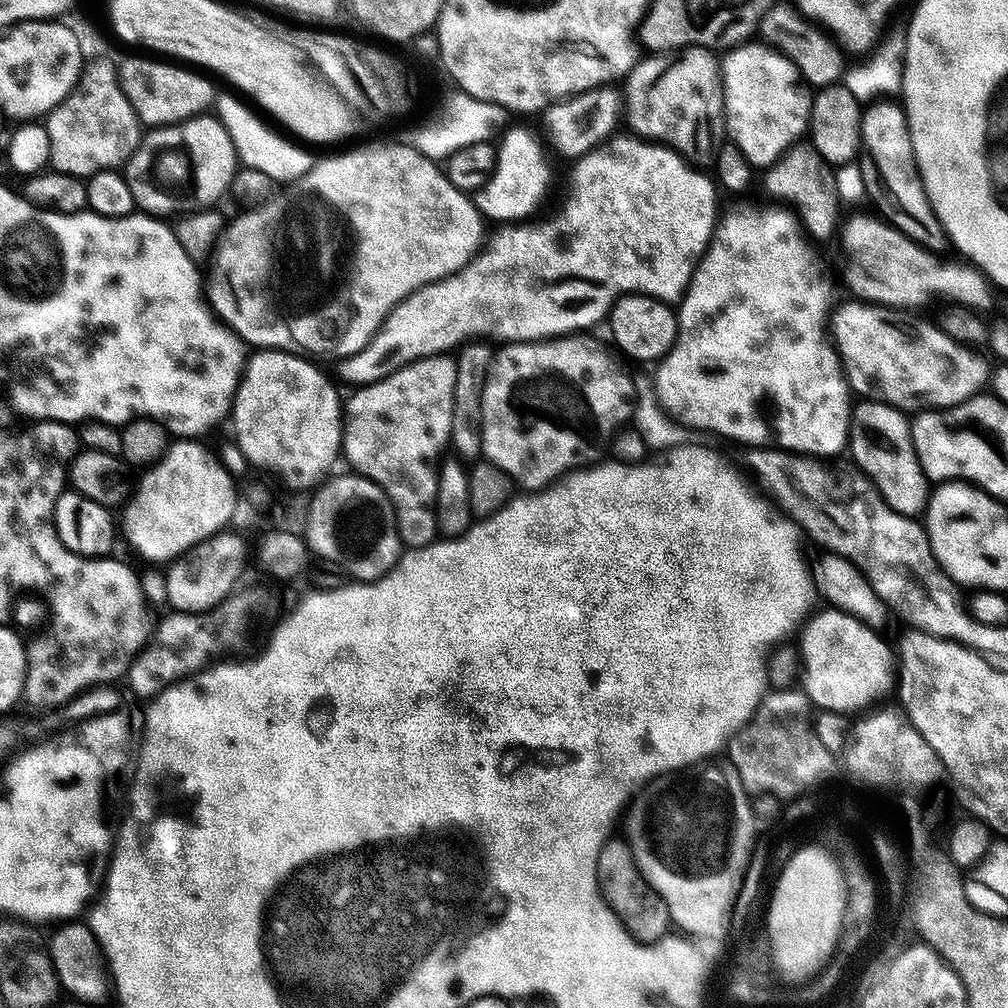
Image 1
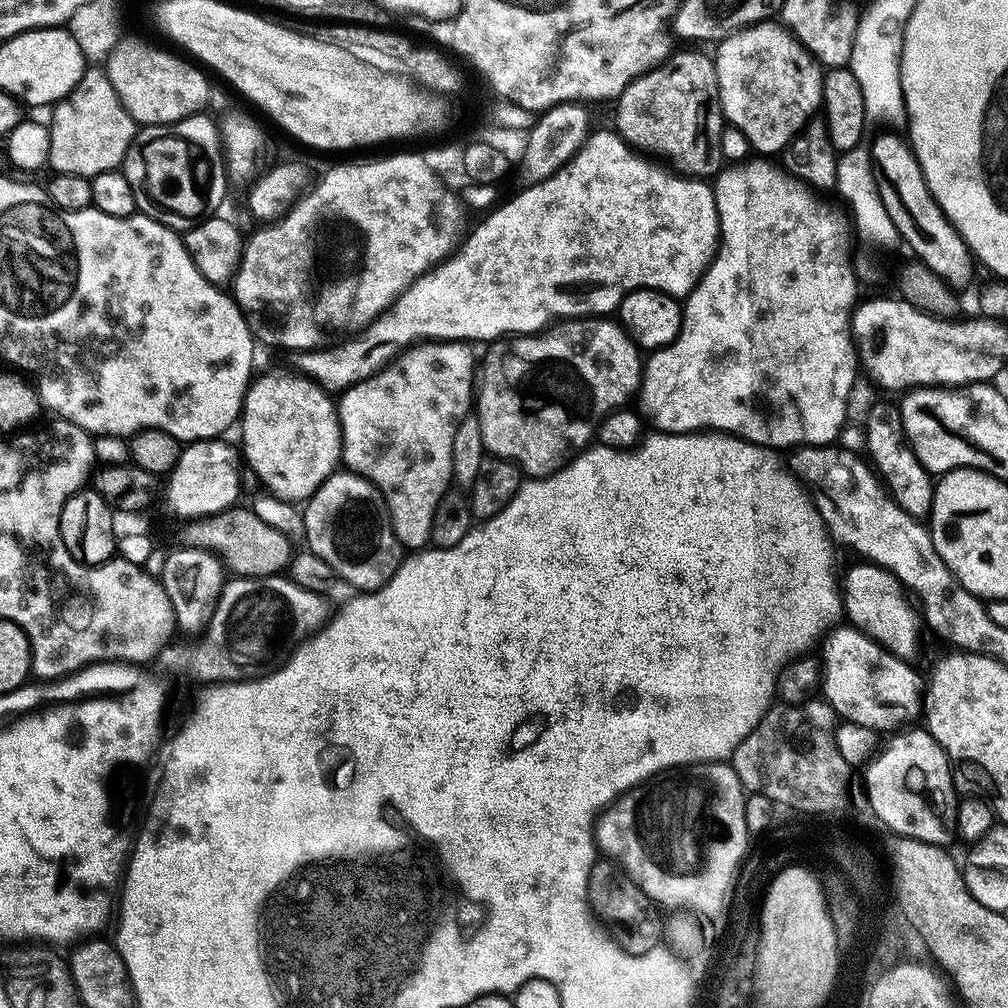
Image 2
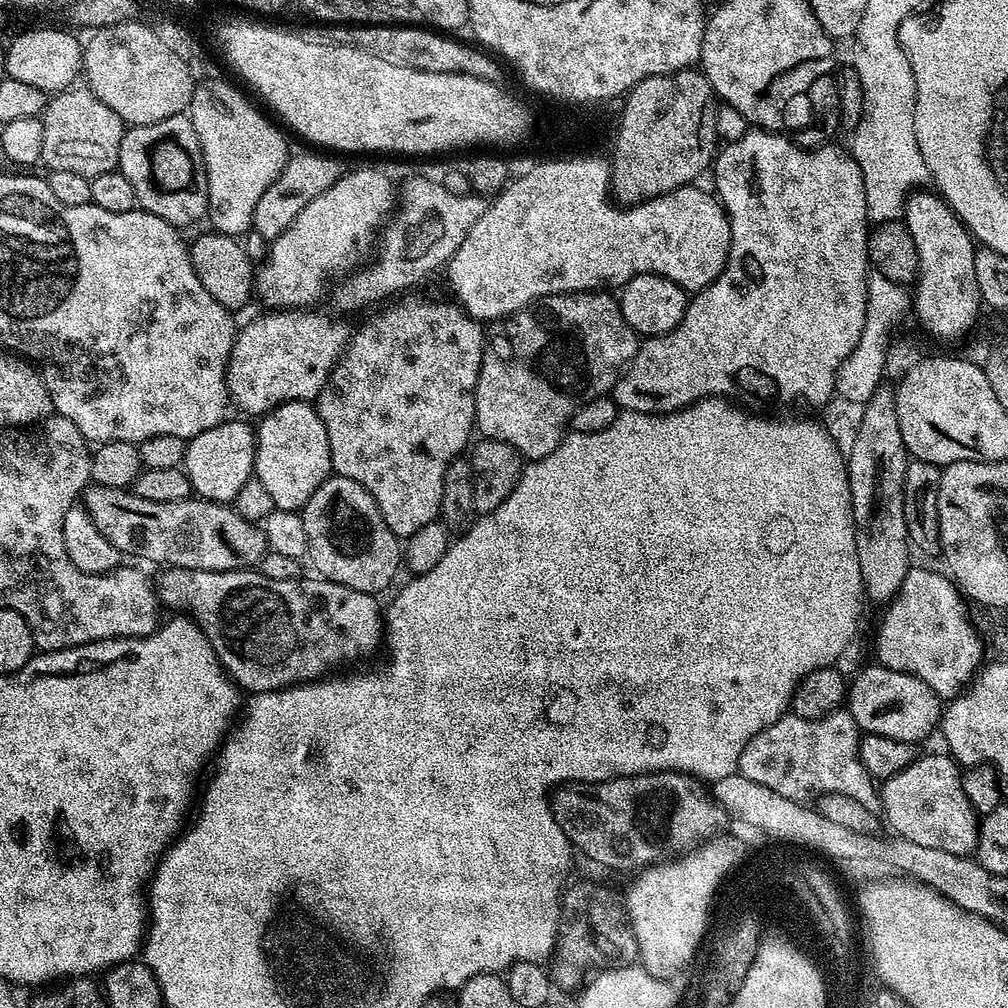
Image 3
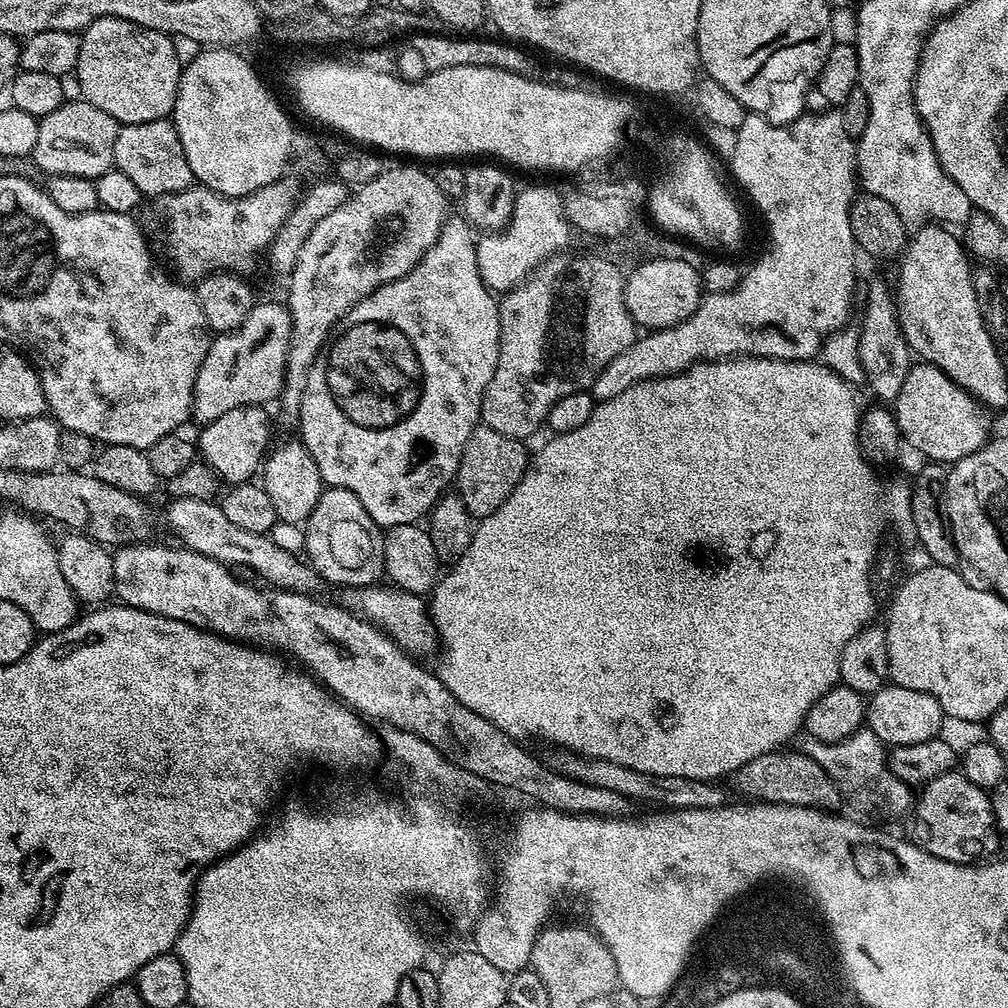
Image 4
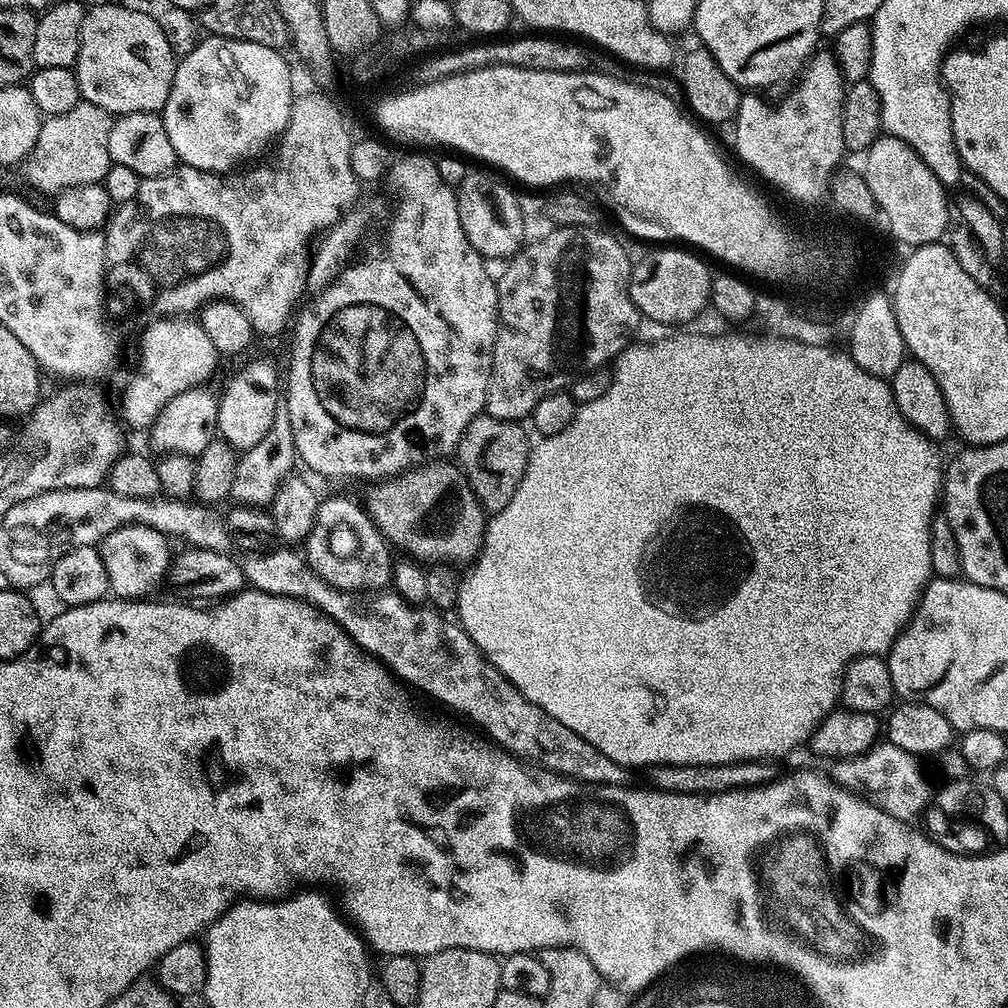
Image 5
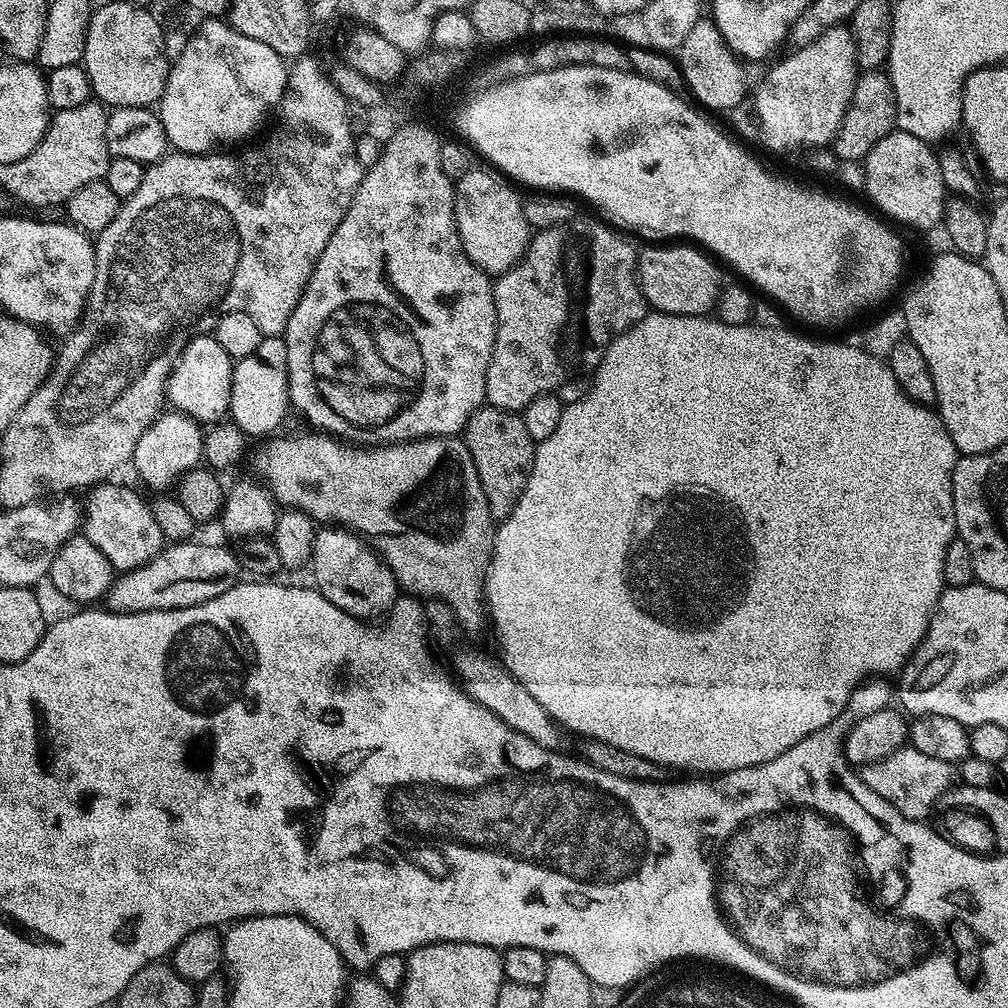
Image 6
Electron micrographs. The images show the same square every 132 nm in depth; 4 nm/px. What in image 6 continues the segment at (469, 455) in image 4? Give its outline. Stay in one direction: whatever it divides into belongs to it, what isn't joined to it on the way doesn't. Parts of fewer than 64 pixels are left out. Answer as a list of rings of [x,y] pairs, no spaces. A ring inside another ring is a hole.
[[[491,406],[480,407],[468,419],[462,439],[474,458],[478,482],[482,482],[482,494],[486,494],[492,519],[502,522],[512,513],[514,506],[518,506],[518,498],[522,498],[522,490],[526,490],[534,466],[537,441],[532,440],[526,431],[523,415]]]

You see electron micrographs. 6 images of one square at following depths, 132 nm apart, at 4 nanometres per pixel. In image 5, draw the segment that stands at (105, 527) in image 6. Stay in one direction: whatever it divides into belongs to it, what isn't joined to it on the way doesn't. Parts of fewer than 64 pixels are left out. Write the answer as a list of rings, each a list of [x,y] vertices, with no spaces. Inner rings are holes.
[[[127,524],[111,532],[98,547],[102,566],[106,566],[111,595],[126,600],[151,597],[152,591],[165,583],[168,566],[172,563],[173,549],[168,549],[169,537],[158,530],[141,524]]]

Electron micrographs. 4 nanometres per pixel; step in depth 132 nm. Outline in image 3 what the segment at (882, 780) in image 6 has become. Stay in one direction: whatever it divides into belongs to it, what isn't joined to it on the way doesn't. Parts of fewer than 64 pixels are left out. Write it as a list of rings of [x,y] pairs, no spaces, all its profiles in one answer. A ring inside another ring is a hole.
[[[835,710],[828,715],[815,718],[785,714],[770,726],[766,726],[766,730],[754,734],[750,742],[746,742],[746,750],[742,750],[738,772],[739,775],[750,778],[750,782],[758,782],[758,786],[766,786],[766,790],[774,790],[774,794],[782,794],[782,798],[808,802],[811,801],[808,800],[811,796],[816,798],[825,792],[846,794],[847,797],[860,802],[866,810],[879,813],[882,808],[880,788],[860,761],[861,735],[859,726],[847,710]]]

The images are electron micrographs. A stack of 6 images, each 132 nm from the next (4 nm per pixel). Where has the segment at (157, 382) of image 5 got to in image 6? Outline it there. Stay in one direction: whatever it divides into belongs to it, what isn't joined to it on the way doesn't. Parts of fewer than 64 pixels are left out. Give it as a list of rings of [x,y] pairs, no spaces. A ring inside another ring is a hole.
[[[215,335],[195,336],[182,351],[180,359],[172,368],[172,377],[168,380],[168,391],[166,400],[175,411],[192,417],[201,425],[207,426],[215,421],[225,419],[229,415],[230,390],[232,389],[232,369],[234,362],[222,346],[218,346]]]

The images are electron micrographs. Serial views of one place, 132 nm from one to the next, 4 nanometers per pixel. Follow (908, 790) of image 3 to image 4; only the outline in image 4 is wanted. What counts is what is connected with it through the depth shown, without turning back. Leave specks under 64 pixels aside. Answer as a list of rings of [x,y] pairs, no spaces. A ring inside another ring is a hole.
[[[960,770],[942,774],[919,789],[910,812],[911,820],[911,839],[931,856],[955,864],[975,864],[995,857],[996,847],[1002,839],[989,793],[968,781]]]

